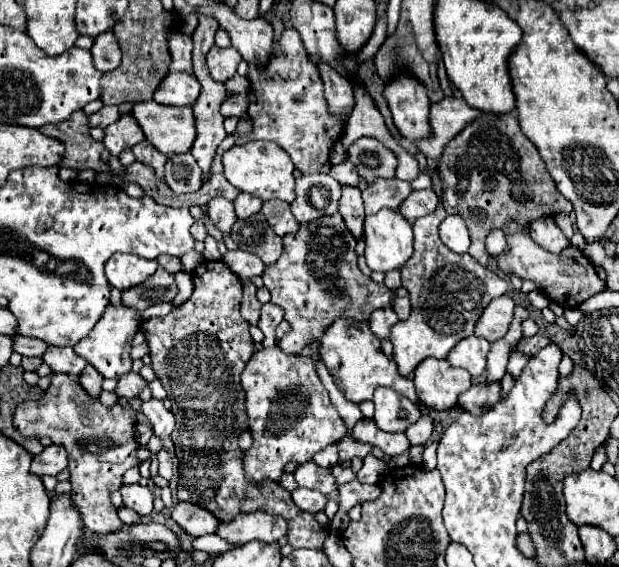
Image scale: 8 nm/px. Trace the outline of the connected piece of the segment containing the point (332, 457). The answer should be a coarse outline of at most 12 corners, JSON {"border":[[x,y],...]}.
{"border":[[337,444],[315,454],[313,462],[323,468],[337,464]]}

